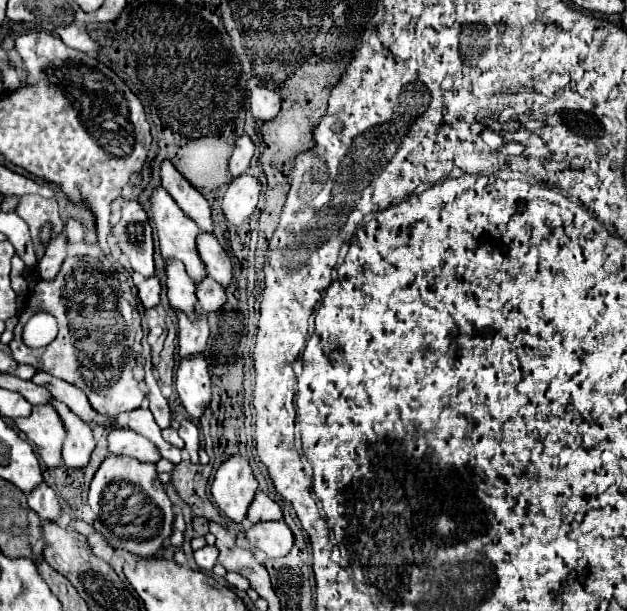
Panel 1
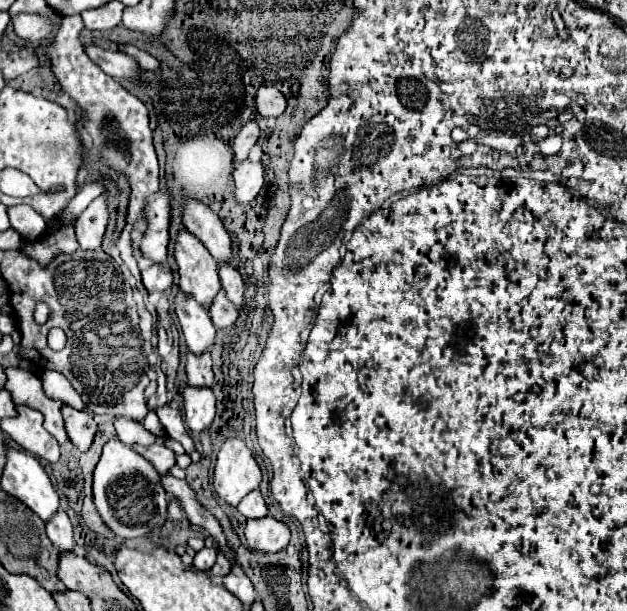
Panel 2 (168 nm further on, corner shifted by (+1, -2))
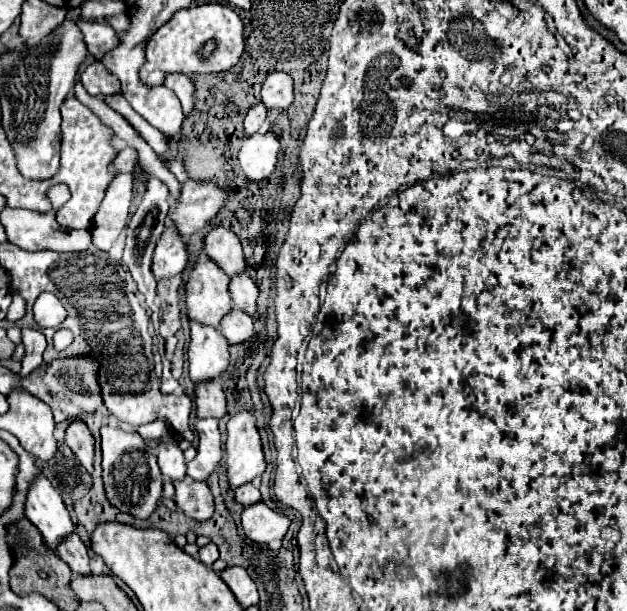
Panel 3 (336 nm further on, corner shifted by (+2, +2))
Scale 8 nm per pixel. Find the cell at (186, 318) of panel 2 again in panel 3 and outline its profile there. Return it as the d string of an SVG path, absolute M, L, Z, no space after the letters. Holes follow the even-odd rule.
M190 320L190 344L188 344L188 364L192 382L218 380L226 372L230 362L228 340L214 326Z

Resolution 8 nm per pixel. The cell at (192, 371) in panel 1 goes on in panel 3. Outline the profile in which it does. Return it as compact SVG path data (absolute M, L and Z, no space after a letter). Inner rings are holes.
M196 418L194 430L199 436L196 457L188 462L186 474L194 480L206 480L222 460L222 442L216 418Z

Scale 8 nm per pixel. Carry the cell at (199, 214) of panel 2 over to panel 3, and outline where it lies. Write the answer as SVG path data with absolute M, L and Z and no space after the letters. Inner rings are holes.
M222 226L212 228L204 236L204 252L228 274L234 276L236 272L244 270L244 254L238 236Z

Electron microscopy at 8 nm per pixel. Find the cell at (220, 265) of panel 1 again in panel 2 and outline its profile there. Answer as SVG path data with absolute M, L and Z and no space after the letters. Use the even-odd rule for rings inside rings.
M221 264L221 266L219 266L219 276L221 276L221 284L223 284L223 290L225 290L227 298L229 298L237 308L243 308L243 306L245 306L245 300L243 300L245 282L243 282L241 274L239 274L231 264Z

